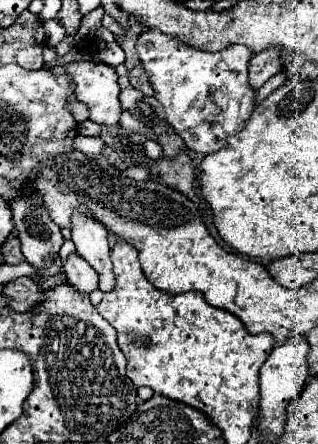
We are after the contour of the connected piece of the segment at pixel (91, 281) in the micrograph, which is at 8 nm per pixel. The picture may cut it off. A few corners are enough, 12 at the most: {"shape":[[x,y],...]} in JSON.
{"shape":[[81,255],[67,257],[67,281],[83,293],[97,289],[97,271]]}

